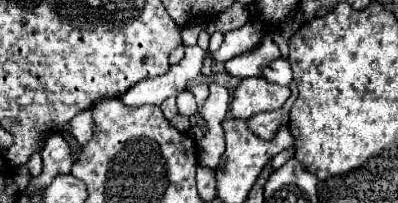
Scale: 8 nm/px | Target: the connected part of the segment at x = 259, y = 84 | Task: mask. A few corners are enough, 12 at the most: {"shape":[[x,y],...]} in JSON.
{"shape":[[264,77],[242,79],[230,113],[250,119],[274,111],[290,97],[290,89]]}

